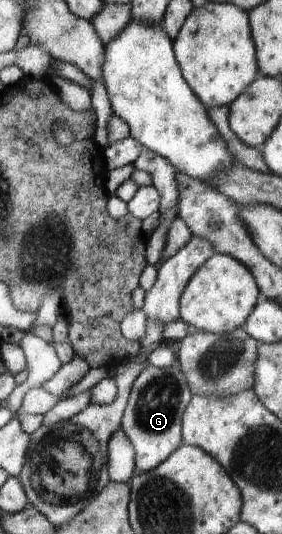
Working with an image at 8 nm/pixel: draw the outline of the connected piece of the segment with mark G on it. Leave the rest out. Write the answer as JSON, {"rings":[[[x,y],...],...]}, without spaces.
{"rings":[[[148,365],[135,380],[121,427],[133,442],[136,466],[141,472],[157,469],[184,444],[183,416],[192,397],[192,389],[181,365],[166,368]]]}

